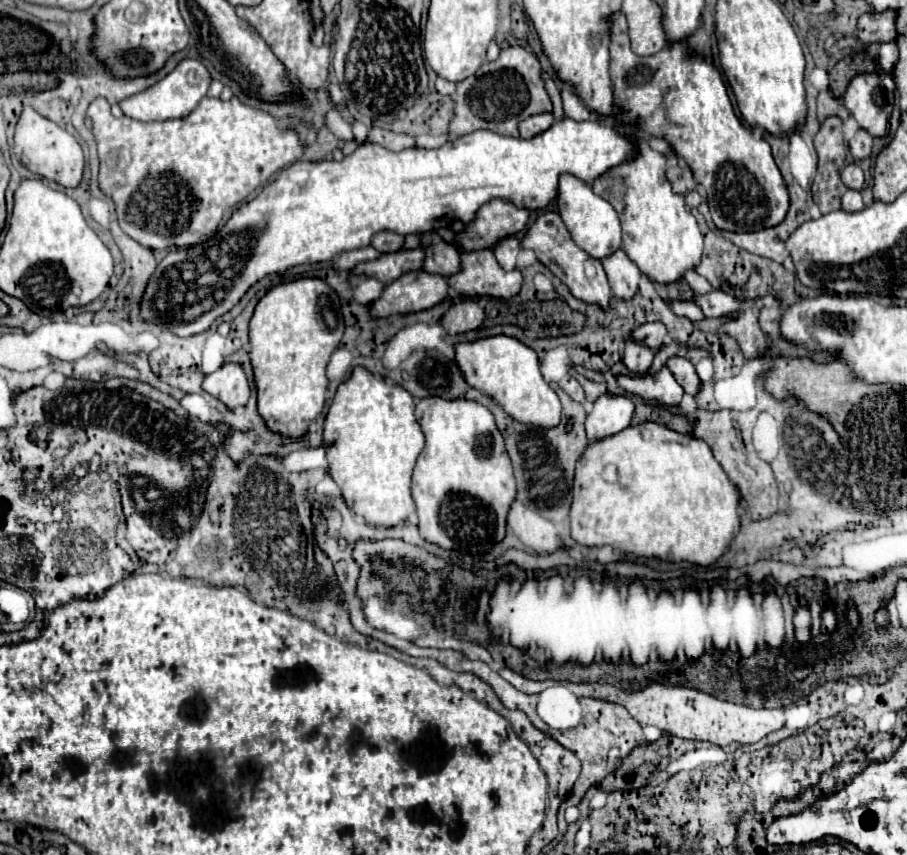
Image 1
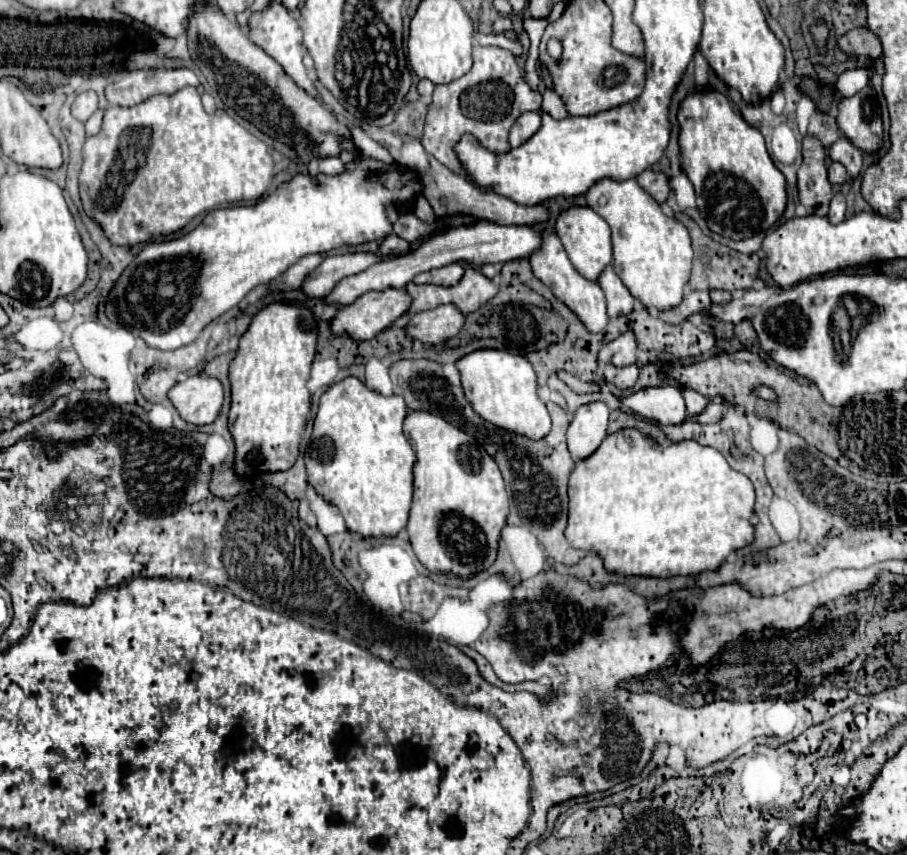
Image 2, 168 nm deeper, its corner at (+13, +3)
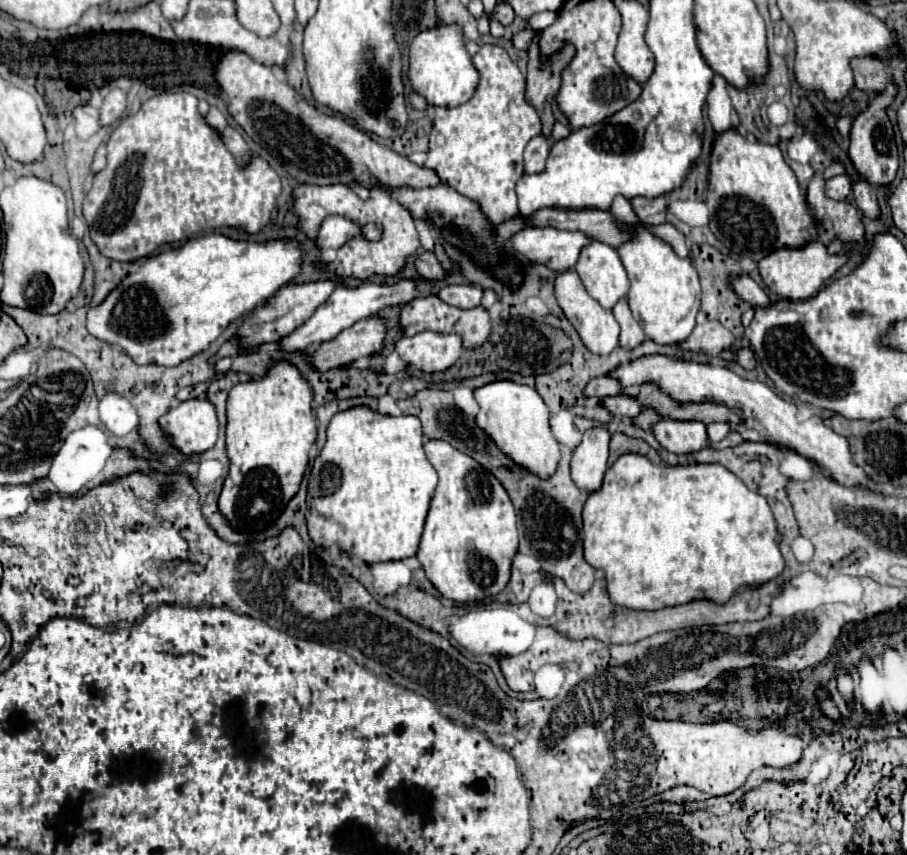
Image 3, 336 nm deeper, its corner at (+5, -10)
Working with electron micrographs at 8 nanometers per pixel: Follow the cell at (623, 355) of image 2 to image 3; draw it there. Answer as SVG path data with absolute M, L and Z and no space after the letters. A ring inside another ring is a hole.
M609 376L593 378L593 380L585 386L585 390L583 390L583 394L585 394L587 398L599 398L599 400L603 400L603 398L607 398L607 396L617 396L619 392L621 392L619 382L613 380L613 378L609 378Z

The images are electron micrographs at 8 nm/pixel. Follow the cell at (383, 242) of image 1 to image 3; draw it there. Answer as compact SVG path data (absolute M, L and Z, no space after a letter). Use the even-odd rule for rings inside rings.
M423 252L417 260L415 260L415 266L419 270L419 274L427 280L433 280L433 282L441 282L445 280L445 272L439 264L439 260L435 258L433 252Z

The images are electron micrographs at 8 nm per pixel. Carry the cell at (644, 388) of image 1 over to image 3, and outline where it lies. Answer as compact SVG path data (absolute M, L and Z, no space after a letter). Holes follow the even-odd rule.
M665 418L653 426L653 434L659 444L673 454L691 454L709 446L703 422L675 422Z

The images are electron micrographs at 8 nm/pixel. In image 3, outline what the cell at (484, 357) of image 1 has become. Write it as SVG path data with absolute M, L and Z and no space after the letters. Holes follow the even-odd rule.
M509 380L491 382L475 390L475 400L479 404L477 426L507 454L517 466L531 470L537 478L549 478L555 474L559 464L559 442L549 428L549 408L535 388L515 384Z

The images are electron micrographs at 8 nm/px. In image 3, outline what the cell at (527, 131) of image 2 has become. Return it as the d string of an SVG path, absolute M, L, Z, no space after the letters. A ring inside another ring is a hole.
M541 134L535 136L525 148L525 172L527 174L543 172L545 170L545 160L549 156L549 150L551 150L551 144Z

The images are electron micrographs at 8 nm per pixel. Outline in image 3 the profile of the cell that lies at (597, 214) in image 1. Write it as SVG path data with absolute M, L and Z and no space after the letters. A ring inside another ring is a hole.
M595 240L583 248L575 266L585 290L605 310L613 310L619 298L627 298L629 278L617 250Z

